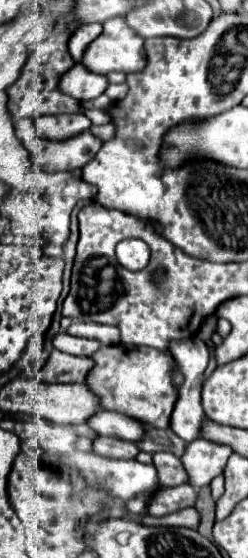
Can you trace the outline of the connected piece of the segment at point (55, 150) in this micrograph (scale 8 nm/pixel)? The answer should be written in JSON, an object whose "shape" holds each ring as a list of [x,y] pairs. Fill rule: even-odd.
{"shape":[[[90,130],[66,142],[46,142],[30,134],[24,138],[24,146],[30,150],[30,158],[36,170],[62,172],[76,170],[90,162],[94,154],[100,150],[102,140],[96,138]]]}

